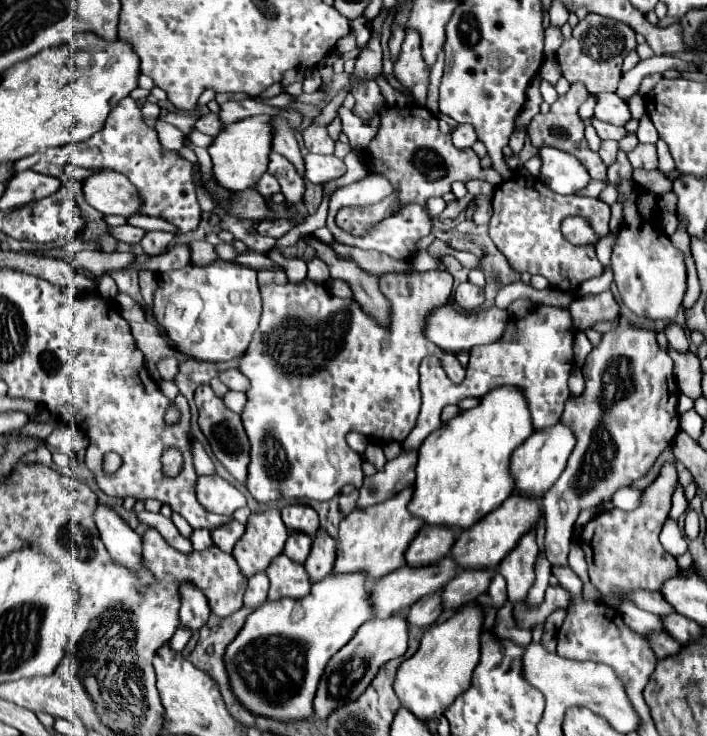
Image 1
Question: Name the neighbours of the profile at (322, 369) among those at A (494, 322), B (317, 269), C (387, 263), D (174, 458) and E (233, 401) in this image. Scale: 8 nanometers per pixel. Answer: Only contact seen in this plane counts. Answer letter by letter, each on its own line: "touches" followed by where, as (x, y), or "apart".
A: touches (429, 339)
B: touches (315, 280)
C: touches (392, 271)
D: apart
E: touches (245, 402)

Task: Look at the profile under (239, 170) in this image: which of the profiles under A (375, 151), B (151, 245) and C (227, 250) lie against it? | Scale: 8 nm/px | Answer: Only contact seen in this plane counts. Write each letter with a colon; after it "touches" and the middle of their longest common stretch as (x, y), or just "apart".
A: apart
B: apart
C: apart

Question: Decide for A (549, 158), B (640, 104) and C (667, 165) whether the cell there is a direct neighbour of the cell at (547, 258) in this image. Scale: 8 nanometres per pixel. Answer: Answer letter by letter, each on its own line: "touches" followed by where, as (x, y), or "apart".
A: touches (553, 190)
B: apart
C: apart

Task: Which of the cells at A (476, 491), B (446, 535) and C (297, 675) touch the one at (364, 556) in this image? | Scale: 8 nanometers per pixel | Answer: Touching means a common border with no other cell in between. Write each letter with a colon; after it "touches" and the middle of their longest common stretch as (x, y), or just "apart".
A: touches (408, 509)
B: touches (410, 543)
C: touches (352, 572)

